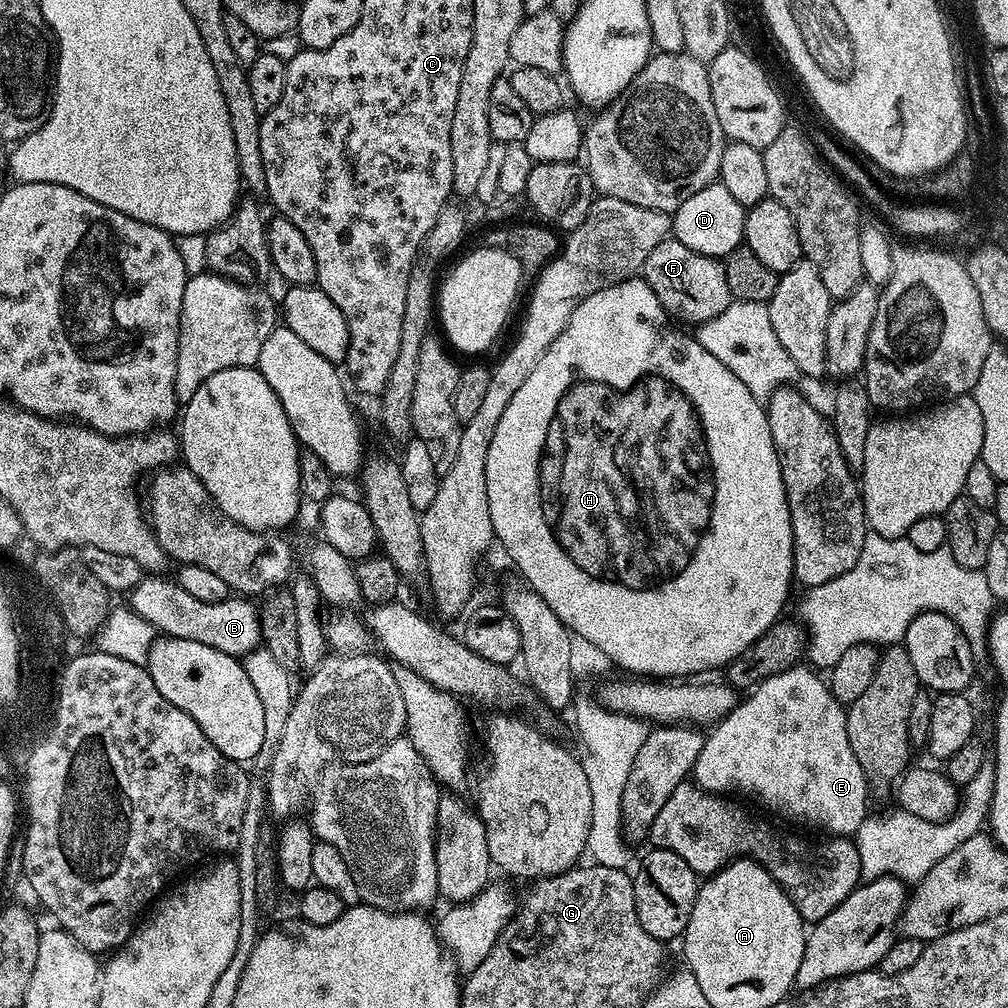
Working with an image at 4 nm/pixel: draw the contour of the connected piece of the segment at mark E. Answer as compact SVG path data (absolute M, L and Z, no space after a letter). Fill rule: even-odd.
M797 664L795 667L783 671L780 675L772 675L770 678L761 681L745 701L743 699L740 703L737 703L736 708L709 731L709 734L704 739L703 748L695 760L692 778L700 788L706 789L707 792L728 794L731 793L728 792L731 789L754 792L768 807L782 814L814 824L826 830L825 833L849 837L855 835L857 829L868 816L866 808L868 806L868 788L870 789L870 784L861 768L861 763L858 762L857 755L853 752L853 747L850 746L849 734L846 731L848 719L845 707L836 700L831 687L825 681L823 683L816 676L818 674L813 669L810 670L803 668L803 665Z

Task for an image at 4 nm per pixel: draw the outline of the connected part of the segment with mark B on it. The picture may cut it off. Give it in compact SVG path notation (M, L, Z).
M148 574L130 593L131 611L150 622L157 633L165 637L186 638L202 642L222 653L243 658L261 645L260 616L257 607L249 599L229 596L219 603L204 603L190 595L175 580L167 580L164 574Z

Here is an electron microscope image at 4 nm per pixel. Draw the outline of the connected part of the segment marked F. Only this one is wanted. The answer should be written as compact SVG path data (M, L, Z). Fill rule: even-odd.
M675 238L658 242L658 246L650 250L650 258L646 258L642 269L642 279L650 286L650 290L654 290L669 317L681 325L702 325L722 314L722 310L726 310L726 306L733 301L730 286L726 286L723 263L717 257L703 256L690 250L690 246L682 246L682 242Z

